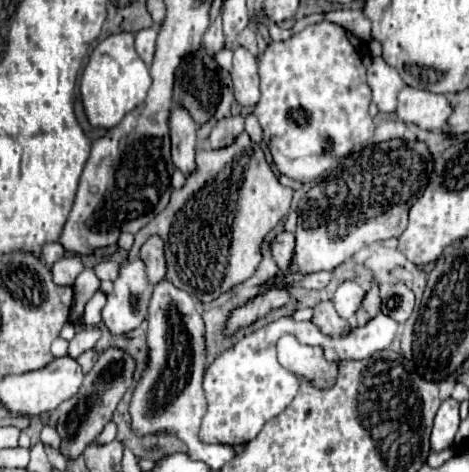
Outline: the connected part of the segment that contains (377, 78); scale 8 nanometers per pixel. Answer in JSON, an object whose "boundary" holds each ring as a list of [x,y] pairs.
{"boundary":[[[375,56],[371,60],[371,66],[367,68],[367,84],[377,108],[381,112],[395,112],[397,92],[405,86],[405,82],[395,68],[385,64],[381,56]]]}

